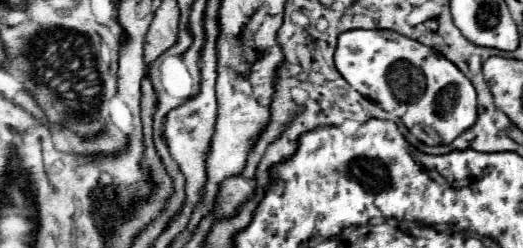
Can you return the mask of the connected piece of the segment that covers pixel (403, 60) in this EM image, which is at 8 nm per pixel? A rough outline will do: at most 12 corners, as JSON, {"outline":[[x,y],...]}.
{"outline":[[349,30],[335,66],[427,146],[477,120],[469,78],[393,30]]}

